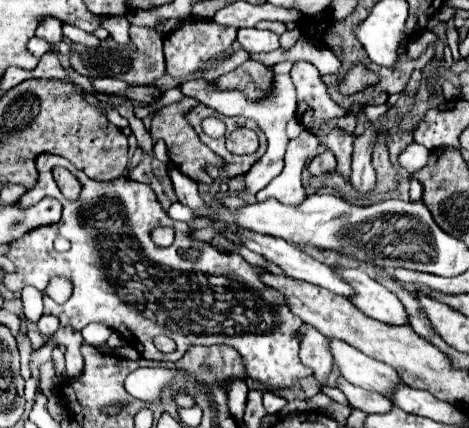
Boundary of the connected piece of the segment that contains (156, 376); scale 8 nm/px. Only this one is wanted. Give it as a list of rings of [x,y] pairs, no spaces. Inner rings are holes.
[[[135,370],[127,376],[125,388],[133,398],[151,402],[159,398],[159,392],[175,374],[175,370]]]

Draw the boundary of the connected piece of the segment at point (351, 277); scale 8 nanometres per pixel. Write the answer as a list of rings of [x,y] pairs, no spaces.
[[[333,266],[333,270],[337,274],[341,274],[357,290],[357,294],[353,298],[349,298],[349,300],[361,312],[365,312],[367,316],[371,316],[371,318],[375,318],[379,322],[391,324],[391,326],[409,324],[407,310],[403,308],[399,298],[393,292],[389,292],[385,286],[375,282],[369,274],[365,274],[363,270],[339,268],[339,266]]]

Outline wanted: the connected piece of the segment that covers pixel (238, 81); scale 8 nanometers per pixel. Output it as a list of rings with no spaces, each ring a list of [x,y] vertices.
[[[241,64],[233,72],[221,76],[215,86],[217,88],[231,88],[231,90],[241,90],[245,92],[251,100],[263,98],[263,94],[269,92],[271,88],[271,70],[265,68],[263,64]]]

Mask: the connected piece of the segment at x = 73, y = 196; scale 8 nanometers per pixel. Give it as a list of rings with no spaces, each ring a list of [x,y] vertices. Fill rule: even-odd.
[[[61,168],[61,170],[55,172],[55,180],[57,180],[57,184],[59,184],[59,188],[61,188],[61,192],[63,192],[63,196],[67,200],[77,200],[79,198],[79,194],[81,194],[81,182],[71,172],[67,172],[65,168]]]

